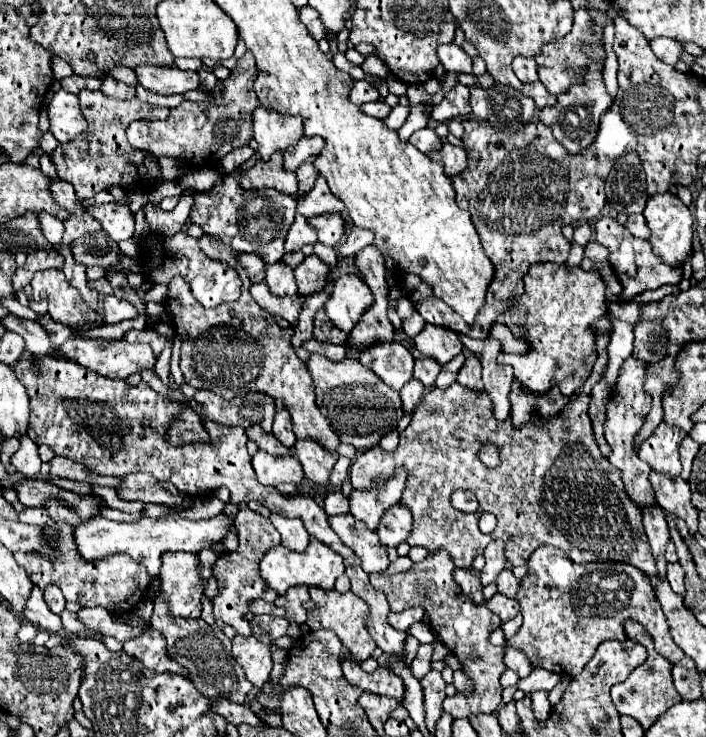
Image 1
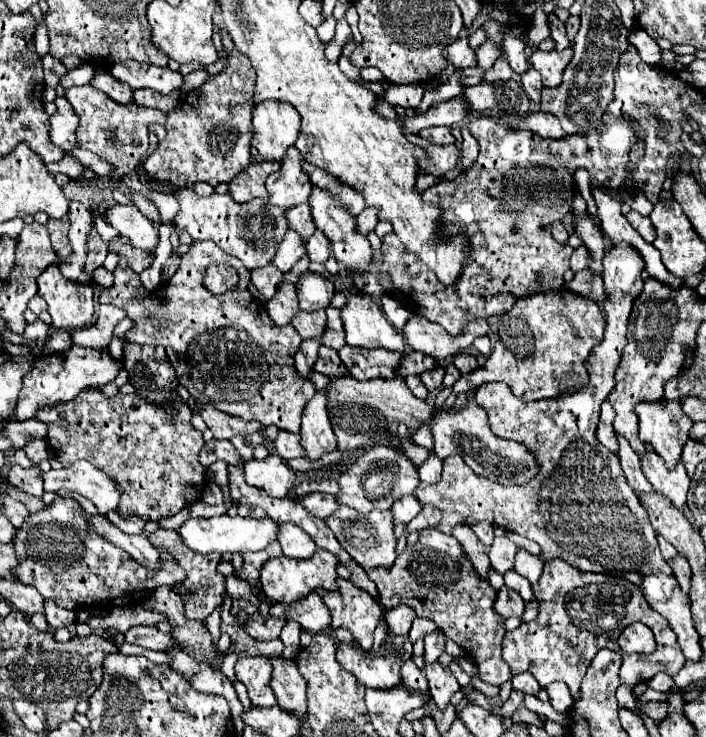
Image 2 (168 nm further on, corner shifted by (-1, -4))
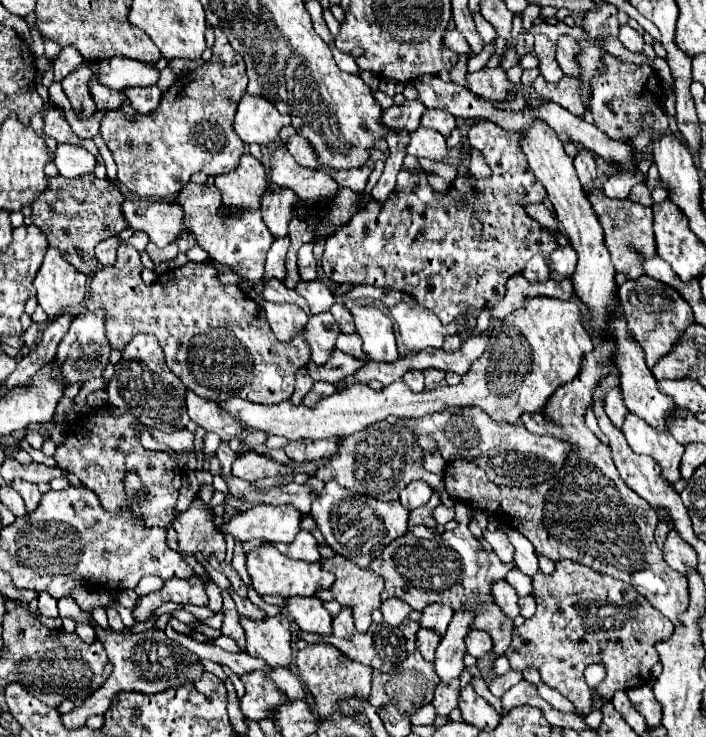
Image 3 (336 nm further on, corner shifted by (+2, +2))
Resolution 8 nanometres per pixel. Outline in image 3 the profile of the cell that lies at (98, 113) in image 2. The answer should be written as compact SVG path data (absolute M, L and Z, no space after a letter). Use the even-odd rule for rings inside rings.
M82 63L76 71L72 71L64 81L62 81L62 89L66 93L66 97L72 103L74 111L82 111L82 117L90 117L94 111L94 101L88 93L88 79L92 77L92 69L88 67L88 63Z

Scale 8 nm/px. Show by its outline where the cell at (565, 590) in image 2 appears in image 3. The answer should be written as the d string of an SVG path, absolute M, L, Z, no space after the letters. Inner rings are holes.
M574 561L556 563L556 571L552 575L536 573L534 581L534 599L538 609L534 617L526 619L518 631L512 633L512 643L506 651L506 657L516 671L524 671L526 667L536 667L540 671L542 681L566 697L574 705L574 713L586 717L594 709L594 695L602 699L612 699L618 689L632 689L650 681L652 667L658 663L658 653L654 649L656 641L668 639L672 635L674 625L656 611L640 593L632 589L632 585L612 579L608 575L600 575L590 567L584 567ZM592 663L602 663L606 667L606 677L602 681L602 689L590 689L584 679L584 669Z

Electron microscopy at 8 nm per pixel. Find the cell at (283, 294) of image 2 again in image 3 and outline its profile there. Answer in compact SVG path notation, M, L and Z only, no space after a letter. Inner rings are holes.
M264 303L264 313L276 339L280 339L282 343L288 343L288 339L294 339L296 335L300 335L308 323L306 313L300 307L290 303L284 303L284 305Z

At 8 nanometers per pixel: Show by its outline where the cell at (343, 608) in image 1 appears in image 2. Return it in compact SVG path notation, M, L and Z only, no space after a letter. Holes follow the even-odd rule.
M337 579L337 585L337 591L317 591L331 613L329 629L349 629L357 645L363 651L371 651L373 631L383 615L379 603L367 591L357 589L351 581Z

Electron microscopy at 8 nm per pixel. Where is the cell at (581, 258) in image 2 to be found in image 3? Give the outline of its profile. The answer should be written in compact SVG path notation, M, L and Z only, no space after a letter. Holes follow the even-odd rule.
M570 245L558 247L556 251L552 251L552 255L546 259L548 269L550 269L550 279L554 279L554 281L568 279L576 267L576 259L578 259L578 255Z

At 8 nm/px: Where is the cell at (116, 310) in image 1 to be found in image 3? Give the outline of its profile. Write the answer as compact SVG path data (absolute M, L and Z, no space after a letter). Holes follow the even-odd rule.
M88 311L72 321L70 331L64 335L64 339L58 345L54 363L56 371L60 371L64 379L68 379L68 385L74 385L102 377L102 371L108 365L108 357L110 357L110 345L104 335L104 311L94 311L94 313Z

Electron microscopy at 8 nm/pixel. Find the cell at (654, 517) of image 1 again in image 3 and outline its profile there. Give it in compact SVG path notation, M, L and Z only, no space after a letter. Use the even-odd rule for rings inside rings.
M612 387L608 393L606 393L606 413L608 417L612 417L612 423L620 429L620 423L624 421L624 415L628 413L626 405L624 405L624 399L622 399L622 393L620 393L620 387Z

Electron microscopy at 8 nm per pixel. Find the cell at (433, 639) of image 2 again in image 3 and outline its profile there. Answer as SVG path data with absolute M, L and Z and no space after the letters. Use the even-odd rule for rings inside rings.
M430 605L430 607L424 607L422 609L422 619L420 619L420 625L426 627L426 629L432 629L432 631L438 631L438 633L444 633L450 619L452 619L454 611L446 605Z

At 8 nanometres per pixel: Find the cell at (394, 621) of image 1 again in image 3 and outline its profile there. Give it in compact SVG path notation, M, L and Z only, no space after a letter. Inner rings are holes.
M392 597L392 599L382 601L380 611L382 611L382 617L384 617L384 621L386 621L388 625L398 627L398 625L400 625L400 623L402 623L402 621L404 621L408 615L410 615L412 607L410 607L408 603L404 603L402 599Z

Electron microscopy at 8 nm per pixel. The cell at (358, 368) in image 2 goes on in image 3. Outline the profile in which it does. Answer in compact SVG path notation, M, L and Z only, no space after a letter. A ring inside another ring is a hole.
M356 333L354 335L340 335L338 341L336 341L336 347L342 353L348 353L348 355L352 355L356 359L364 359L366 361L366 355L364 355L364 351L360 347L360 335L356 335Z

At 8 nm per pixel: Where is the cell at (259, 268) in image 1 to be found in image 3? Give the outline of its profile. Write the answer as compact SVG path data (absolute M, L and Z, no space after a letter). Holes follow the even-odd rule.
M270 279L264 287L264 299L272 301L272 303L296 303L300 309L306 311L306 315L310 317L312 313L308 311L308 303L304 303L304 297L296 295L294 289L286 289L284 283L280 283L278 279Z

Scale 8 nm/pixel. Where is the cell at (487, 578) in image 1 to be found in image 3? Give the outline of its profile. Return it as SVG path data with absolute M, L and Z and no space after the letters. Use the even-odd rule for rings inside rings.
M484 531L484 539L492 545L494 553L500 557L502 563L510 563L514 559L514 547L512 543L508 541L506 533L504 531Z

